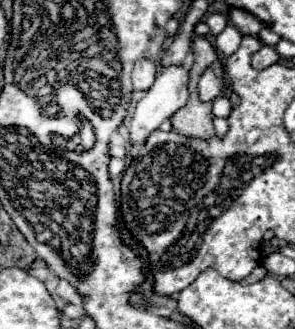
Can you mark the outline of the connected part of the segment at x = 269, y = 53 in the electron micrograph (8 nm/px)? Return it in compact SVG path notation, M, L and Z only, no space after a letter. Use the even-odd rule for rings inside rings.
M259 49L259 51L253 55L251 65L253 65L255 69L265 69L265 67L277 63L277 59L279 59L279 53L277 53L275 49Z

